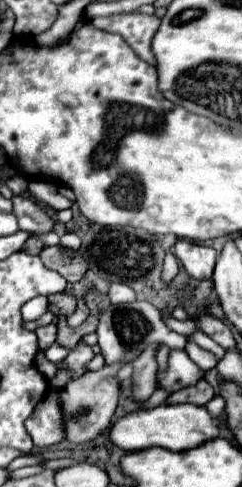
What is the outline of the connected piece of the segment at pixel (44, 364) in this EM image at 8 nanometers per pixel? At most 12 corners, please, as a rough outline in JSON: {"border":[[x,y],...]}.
{"border":[[44,351],[35,357],[37,369],[48,379],[57,372],[54,363],[47,361]]}

